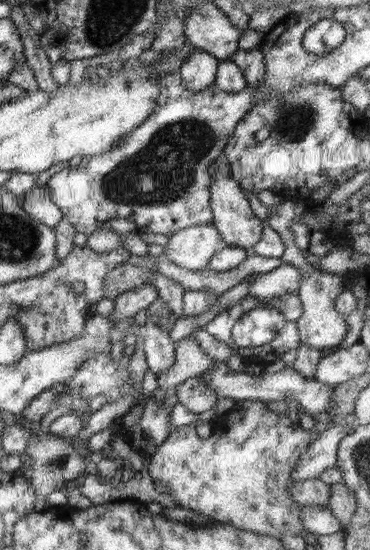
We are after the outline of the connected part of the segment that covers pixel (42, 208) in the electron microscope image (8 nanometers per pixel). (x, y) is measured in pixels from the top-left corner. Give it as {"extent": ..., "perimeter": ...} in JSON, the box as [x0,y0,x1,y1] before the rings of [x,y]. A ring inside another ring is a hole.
{"extent":[23,185,63,228],"perimeter":[[[42,185],[25,193],[23,210],[32,219],[53,228],[63,218],[63,211],[53,202],[50,189]]]}

